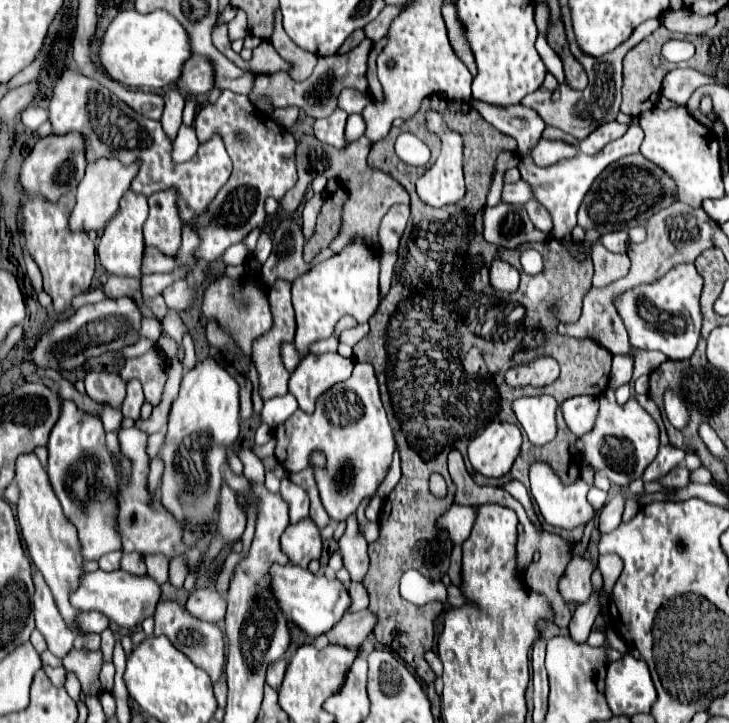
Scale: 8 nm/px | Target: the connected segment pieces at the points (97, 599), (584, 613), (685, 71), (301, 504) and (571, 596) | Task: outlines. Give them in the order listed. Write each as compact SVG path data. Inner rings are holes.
M97 570L97 572L83 576L77 592L71 594L71 604L83 612L99 610L111 622L115 622L123 628L135 628L137 624L141 624L147 616L151 616L155 612L159 598L161 598L161 584L155 582L149 574L133 576L125 570L115 570L115 572Z
M591 598L585 604L581 604L575 610L575 614L571 618L571 624L569 624L569 634L571 634L573 642L581 642L581 644L587 642L597 614L599 614L599 606L597 606L597 600L595 598Z
M677 68L677 70L671 70L665 80L663 80L663 88L661 88L661 94L673 102L679 102L679 104L685 104L691 94L699 88L699 86L705 86L709 84L711 78L697 72L697 70L691 70L691 68Z
M285 478L281 482L281 496L289 502L289 516L291 516L291 524L295 524L297 520L309 516L309 496L305 492L305 488L293 484L289 478Z
M573 558L567 565L565 576L559 582L561 596L567 602L585 602L589 596L593 596L593 586L591 586L591 574L597 568L593 560Z

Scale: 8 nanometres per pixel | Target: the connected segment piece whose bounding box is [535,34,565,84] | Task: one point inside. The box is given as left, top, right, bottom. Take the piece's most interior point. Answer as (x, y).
(552, 61)

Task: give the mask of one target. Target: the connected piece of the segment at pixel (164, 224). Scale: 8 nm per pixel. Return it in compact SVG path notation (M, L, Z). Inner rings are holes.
M175 190L149 196L149 218L143 226L145 244L175 256L181 244L181 220L175 208Z

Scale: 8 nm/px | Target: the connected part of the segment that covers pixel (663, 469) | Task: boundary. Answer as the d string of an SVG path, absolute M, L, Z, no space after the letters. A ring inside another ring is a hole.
M667 444L667 446L661 446L657 458L647 466L645 474L643 474L643 482L653 482L653 480L659 480L663 478L665 474L669 474L675 466L679 466L685 458L685 452Z

